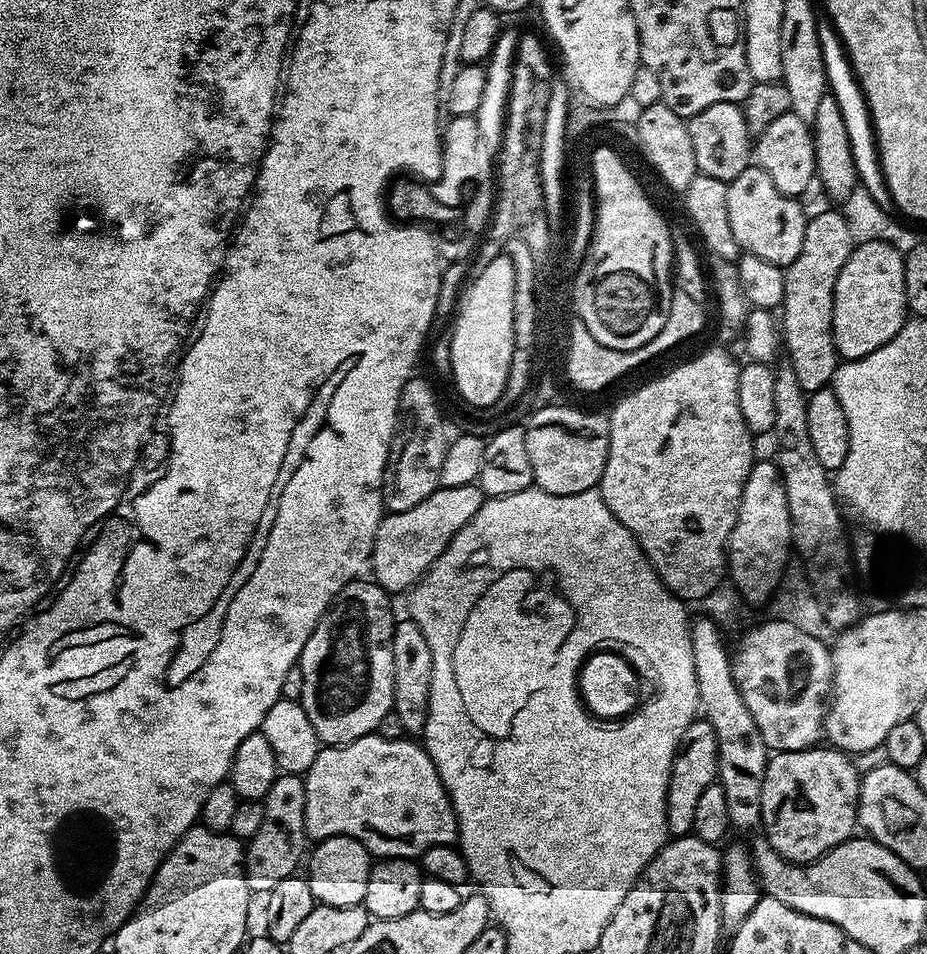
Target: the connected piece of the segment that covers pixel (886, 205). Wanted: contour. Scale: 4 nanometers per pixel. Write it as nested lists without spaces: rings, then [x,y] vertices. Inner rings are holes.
[[[824,14],[817,15],[816,25],[820,35],[820,45],[824,51],[824,65],[828,75],[828,86],[831,95],[836,97],[838,106],[842,110],[842,118],[846,118],[846,130],[850,134],[850,146],[856,163],[856,175],[862,188],[869,192],[870,198],[884,212],[891,213],[894,205],[888,184],[884,180],[884,173],[880,167],[878,145],[870,119],[868,101],[864,99],[863,92],[854,75],[854,69],[846,55],[846,49],[829,17]]]

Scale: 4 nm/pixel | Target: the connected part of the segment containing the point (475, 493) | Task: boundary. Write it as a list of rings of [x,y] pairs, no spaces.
[[[479,483],[449,488],[437,486],[434,494],[422,498],[418,506],[410,506],[410,510],[401,512],[388,512],[381,519],[372,543],[370,572],[373,572],[375,583],[389,594],[407,593],[419,584],[420,578],[431,570],[449,542],[472,521],[474,514],[478,514],[485,499]]]

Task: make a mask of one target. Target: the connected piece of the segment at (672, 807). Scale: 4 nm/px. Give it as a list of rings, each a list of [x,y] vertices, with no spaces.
[[[703,718],[694,719],[690,726],[686,726],[686,734],[682,734],[670,770],[666,794],[666,822],[673,837],[687,836],[691,833],[699,798],[706,791],[706,786],[710,786],[717,779],[717,770],[718,738],[714,738],[714,726],[710,726],[710,722]]]

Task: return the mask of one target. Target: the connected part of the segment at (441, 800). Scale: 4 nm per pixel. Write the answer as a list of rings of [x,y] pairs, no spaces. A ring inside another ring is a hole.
[[[379,734],[363,736],[349,744],[337,744],[335,746],[321,747],[320,753],[314,758],[310,770],[303,777],[304,789],[306,790],[306,818],[304,819],[304,834],[309,841],[319,842],[330,838],[331,836],[349,836],[362,846],[366,846],[369,853],[376,858],[404,858],[409,855],[408,844],[420,844],[427,846],[430,844],[451,844],[455,845],[458,840],[458,829],[456,826],[456,811],[452,809],[452,800],[448,796],[444,783],[440,781],[438,770],[430,758],[428,751],[424,749],[423,743],[416,744],[412,738],[394,738],[382,737]]]

